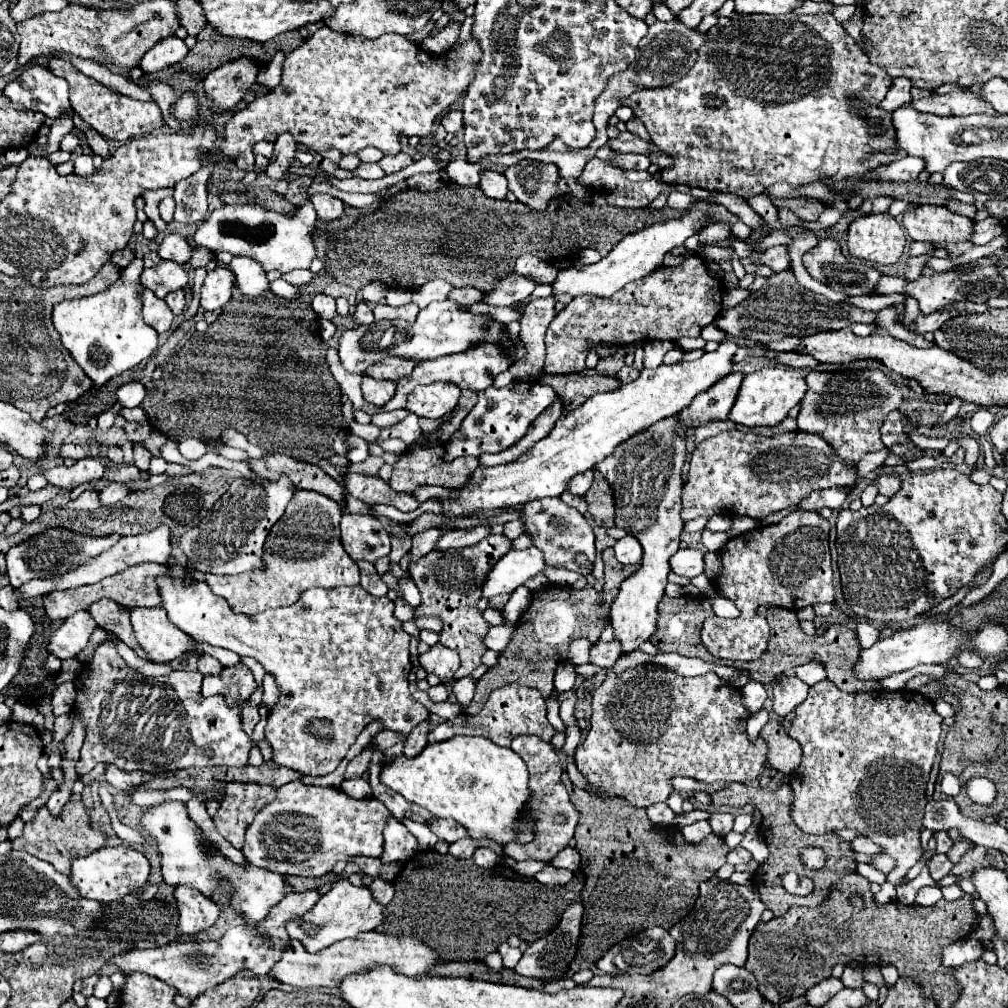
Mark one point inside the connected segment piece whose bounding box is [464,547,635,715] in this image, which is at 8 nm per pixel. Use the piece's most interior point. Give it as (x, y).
(556, 614)

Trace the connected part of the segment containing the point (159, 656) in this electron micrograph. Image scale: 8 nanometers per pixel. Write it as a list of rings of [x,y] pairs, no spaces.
[[[134,607],[130,611],[130,621],[136,641],[154,663],[168,663],[186,653],[196,653],[196,639],[170,623],[164,607]]]

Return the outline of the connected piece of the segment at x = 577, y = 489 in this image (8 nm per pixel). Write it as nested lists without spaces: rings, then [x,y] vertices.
[[[586,471],[586,473],[580,473],[580,475],[574,475],[570,481],[568,481],[568,491],[572,493],[572,495],[584,495],[588,489],[590,489],[590,485],[592,485],[592,473],[594,471]]]

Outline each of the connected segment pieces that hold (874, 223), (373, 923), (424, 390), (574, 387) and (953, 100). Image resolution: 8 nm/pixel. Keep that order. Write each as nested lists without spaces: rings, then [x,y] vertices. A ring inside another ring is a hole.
[[[888,213],[858,217],[848,227],[848,253],[874,265],[892,265],[900,259],[906,237],[902,225]]]
[[[344,879],[344,881],[336,883],[308,913],[304,913],[300,919],[290,921],[286,925],[286,931],[288,931],[290,939],[298,939],[306,951],[318,953],[320,949],[326,949],[336,941],[352,939],[364,931],[374,931],[382,923],[382,919],[384,919],[384,907],[372,899],[370,889],[354,887],[348,883],[348,879]],[[302,923],[314,923],[320,929],[318,929],[318,933],[308,933],[302,929]]]
[[[438,381],[416,387],[408,395],[408,403],[404,405],[404,409],[418,417],[440,419],[456,407],[458,397],[460,397],[460,389],[454,389],[454,385],[446,385]]]
[[[582,371],[574,375],[542,375],[538,383],[550,385],[556,391],[558,399],[562,401],[564,409],[576,409],[594,393],[614,391],[620,385],[618,379],[598,375],[596,371]]]
[[[948,93],[948,95],[930,95],[924,99],[912,99],[908,103],[920,113],[932,113],[932,115],[972,115],[972,113],[994,113],[986,101],[978,97],[978,93]]]

